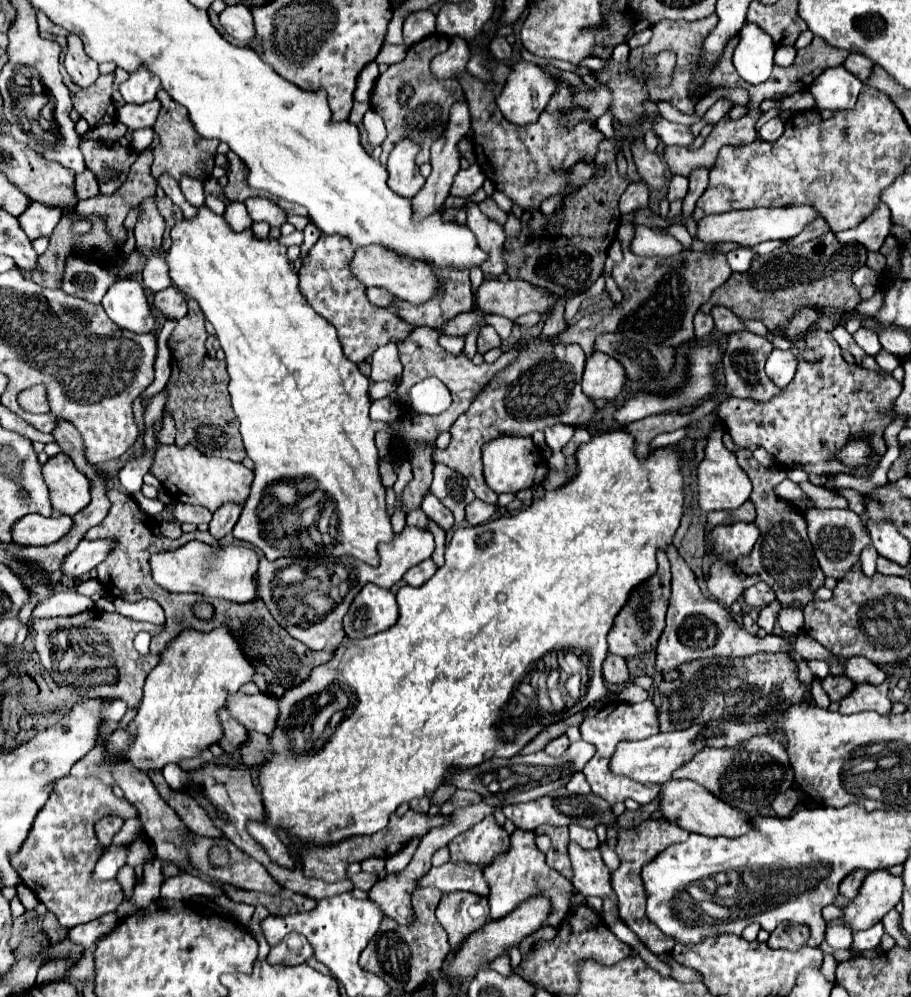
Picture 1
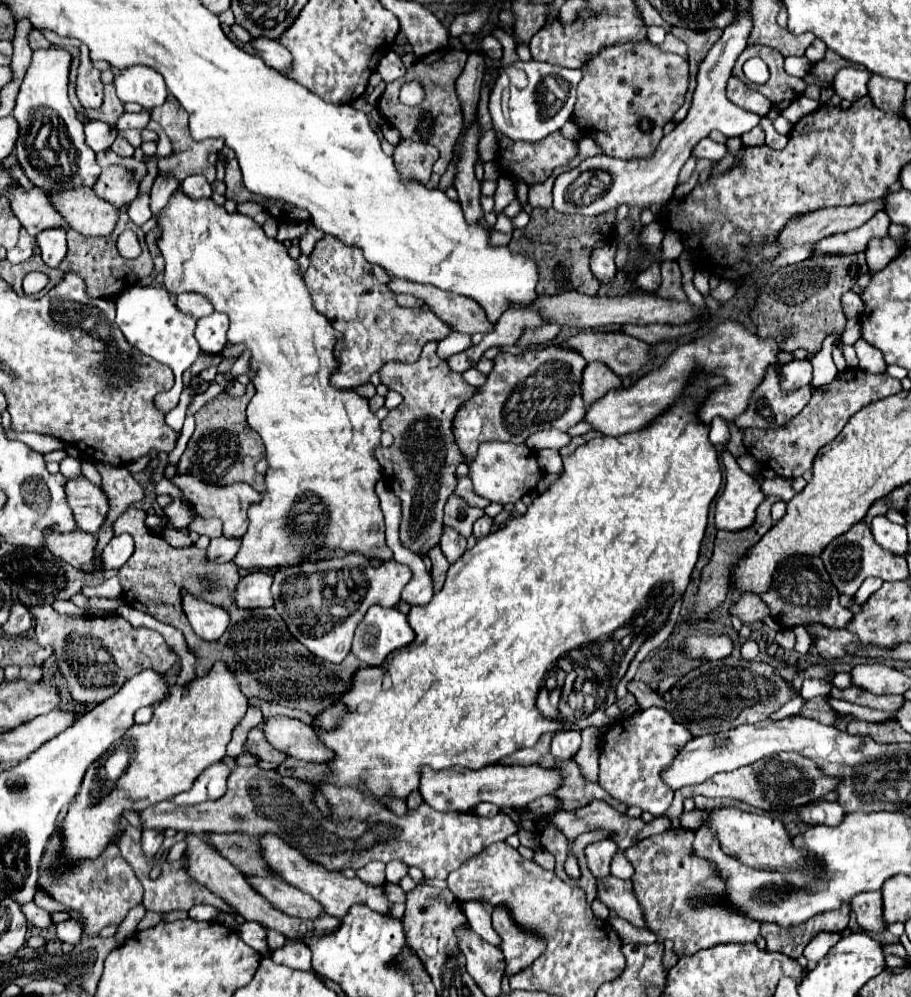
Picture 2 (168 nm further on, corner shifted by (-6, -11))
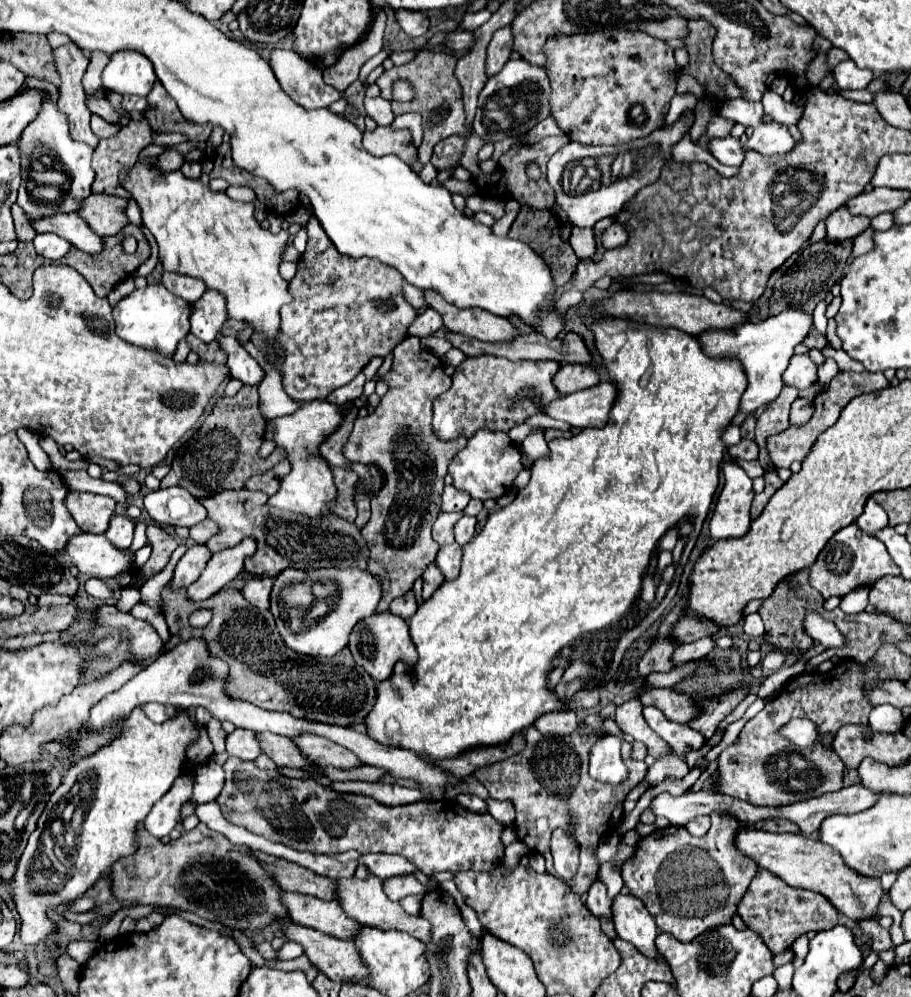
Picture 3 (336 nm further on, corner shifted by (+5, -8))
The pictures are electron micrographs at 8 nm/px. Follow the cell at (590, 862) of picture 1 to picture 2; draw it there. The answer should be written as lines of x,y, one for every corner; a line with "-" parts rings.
606,877
604,881
598,881
598,899
634,927
646,929
644,911
634,895
634,887
630,881
622,881
616,877

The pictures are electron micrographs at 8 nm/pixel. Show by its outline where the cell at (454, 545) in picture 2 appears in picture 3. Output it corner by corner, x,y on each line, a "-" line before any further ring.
457,542
441,546
439,552
437,552
435,562
443,570
443,576
447,580
455,578
459,574
459,566
461,566
461,546

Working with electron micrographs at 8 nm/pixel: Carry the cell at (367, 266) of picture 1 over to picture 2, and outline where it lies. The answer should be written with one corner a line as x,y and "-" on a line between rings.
394,279
390,281
390,289
400,295
400,293
410,293
418,299
422,299
438,319
444,323
450,323
454,331
460,333
490,333
494,331
494,325
486,319
486,313
474,299
470,297
458,297
450,295
438,287
432,285
422,285
422,283
410,283
406,279

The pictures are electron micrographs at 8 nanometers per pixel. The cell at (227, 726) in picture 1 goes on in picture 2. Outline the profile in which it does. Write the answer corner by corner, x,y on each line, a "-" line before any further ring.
256,727
256,729
252,729
252,731
248,733
248,747
250,747
250,753
254,753
256,757
260,757
262,761
282,763
282,759
288,757
286,753
274,749
274,747
268,743
268,739
266,739
266,735
264,735
264,731
262,731
260,727

